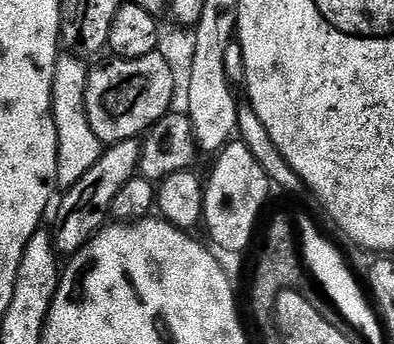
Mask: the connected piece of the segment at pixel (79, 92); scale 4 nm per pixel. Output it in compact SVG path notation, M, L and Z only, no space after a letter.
M65 53L58 58L55 77L53 78L53 120L57 130L57 187L68 189L74 187L91 165L99 161L103 153L103 144L95 137L91 121L87 117L85 90L89 84L89 71L80 58Z

